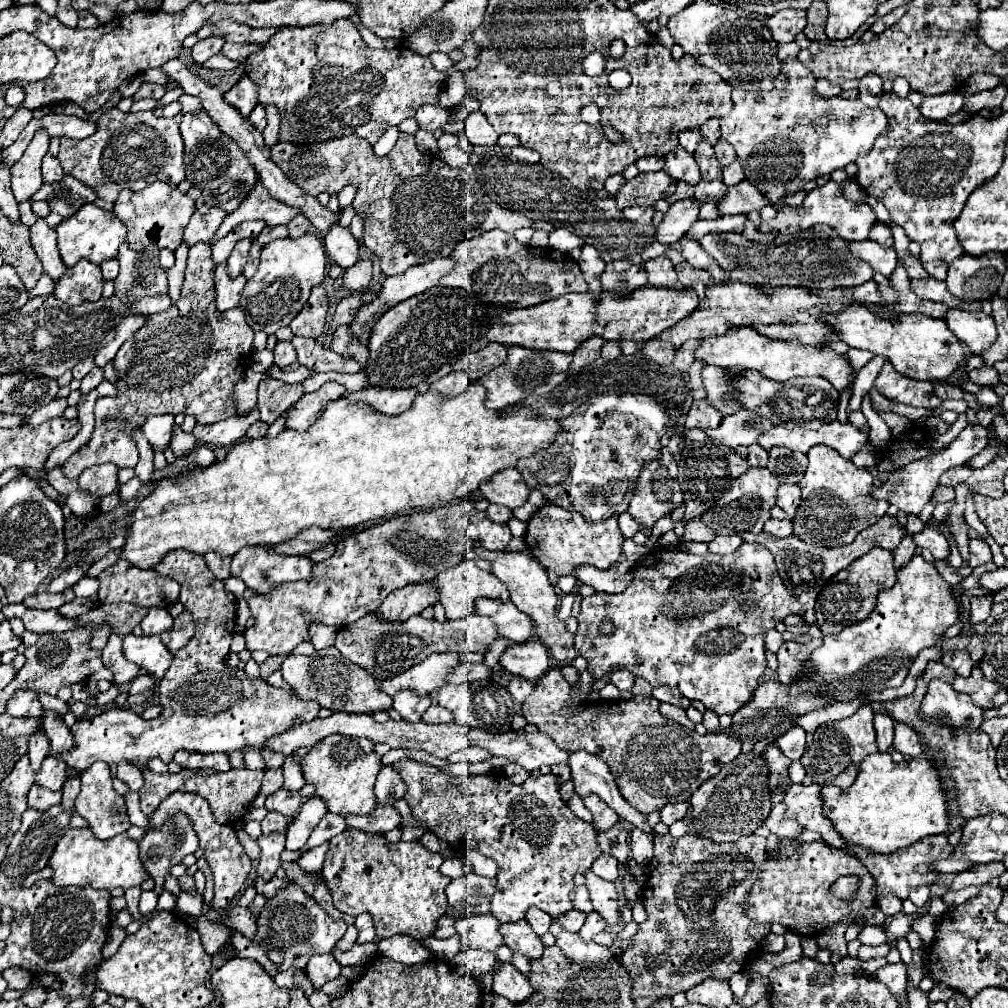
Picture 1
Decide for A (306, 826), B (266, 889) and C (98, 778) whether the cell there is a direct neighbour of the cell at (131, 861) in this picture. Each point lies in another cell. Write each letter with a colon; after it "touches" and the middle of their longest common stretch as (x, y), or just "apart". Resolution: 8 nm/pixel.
A: apart
B: apart
C: touches (102, 838)

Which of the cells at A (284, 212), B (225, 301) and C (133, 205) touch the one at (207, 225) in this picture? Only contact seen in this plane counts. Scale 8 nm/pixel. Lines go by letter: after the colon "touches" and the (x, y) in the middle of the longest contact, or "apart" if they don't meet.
A: touches (219, 226)
B: apart
C: touches (187, 224)

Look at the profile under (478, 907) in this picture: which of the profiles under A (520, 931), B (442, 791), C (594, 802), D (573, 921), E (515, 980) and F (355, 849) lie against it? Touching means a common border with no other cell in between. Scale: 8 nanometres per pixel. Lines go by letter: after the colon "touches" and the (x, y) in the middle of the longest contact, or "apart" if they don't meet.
A: apart
B: touches (492, 895)
C: apart
D: apart
E: apart
F: touches (446, 896)

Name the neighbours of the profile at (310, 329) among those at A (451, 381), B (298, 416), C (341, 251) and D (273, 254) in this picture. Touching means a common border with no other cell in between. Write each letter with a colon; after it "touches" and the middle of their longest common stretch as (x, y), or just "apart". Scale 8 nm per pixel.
A: apart
B: apart
C: apart
D: touches (305, 303)

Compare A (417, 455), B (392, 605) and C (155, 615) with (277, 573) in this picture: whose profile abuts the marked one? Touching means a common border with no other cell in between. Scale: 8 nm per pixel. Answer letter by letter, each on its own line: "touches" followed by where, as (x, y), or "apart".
A: touches (248, 545)
B: apart
C: apart

